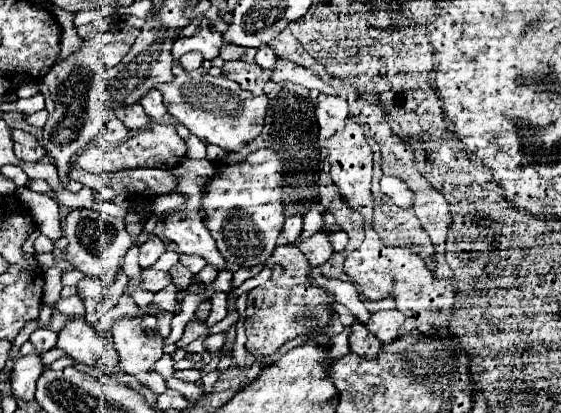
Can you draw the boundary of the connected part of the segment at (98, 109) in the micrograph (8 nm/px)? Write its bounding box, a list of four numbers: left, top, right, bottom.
[38,38,110,180]

